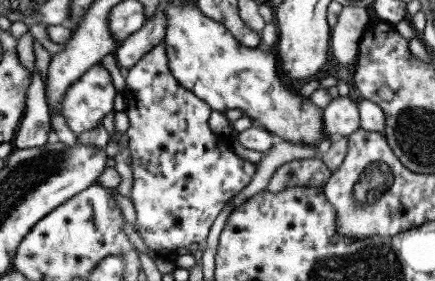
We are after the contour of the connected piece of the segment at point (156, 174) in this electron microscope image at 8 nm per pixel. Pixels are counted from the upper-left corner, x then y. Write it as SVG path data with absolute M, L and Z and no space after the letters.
M162 43L156 44L150 49L140 61L136 62L134 66L130 67L126 78L124 79L124 88L121 92L126 98L127 107L125 112L129 121L129 127L126 131L128 135L128 153L130 153L130 167L131 167L131 185L130 185L130 201L135 211L135 218L137 223L137 229L134 229L138 233L139 237L143 239L145 245L150 251L158 251L159 249L165 249L174 253L176 249L180 247L187 248L190 243L204 243L209 232L209 227L213 224L215 217L219 214L219 211L224 208L224 204L234 196L237 195L245 185L248 185L250 179L255 174L255 162L245 162L242 158L239 158L228 147L224 138L216 135L211 131L208 126L208 119L210 117L211 109L204 101L196 98L190 91L181 87L170 71L168 70L168 59Z

